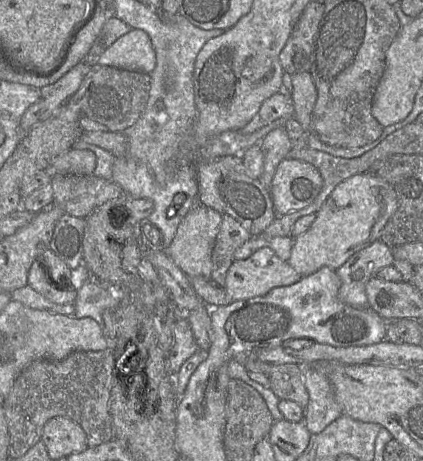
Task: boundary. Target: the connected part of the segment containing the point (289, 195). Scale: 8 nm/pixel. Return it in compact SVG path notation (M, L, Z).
M285 158L273 175L270 195L277 215L285 215L309 206L320 193L323 178L310 163Z

